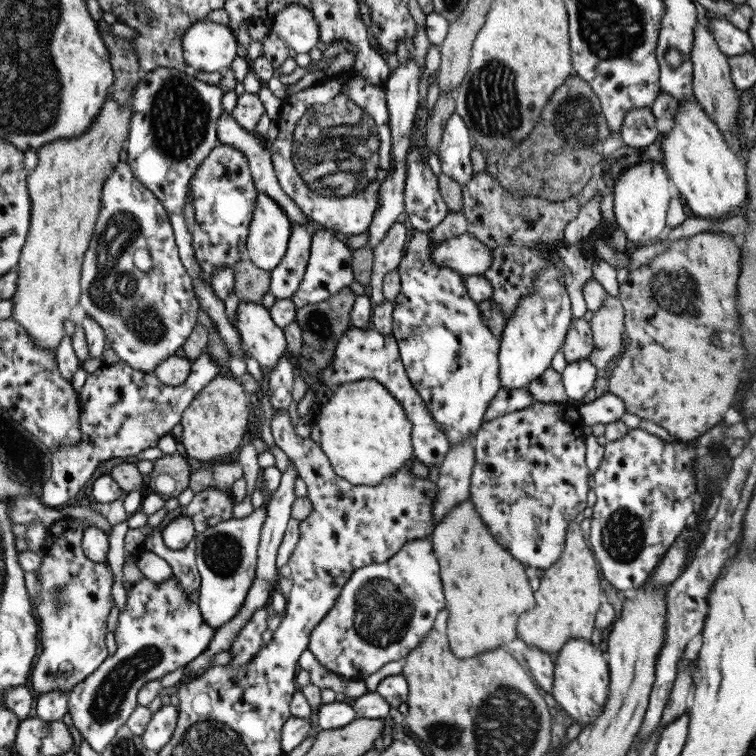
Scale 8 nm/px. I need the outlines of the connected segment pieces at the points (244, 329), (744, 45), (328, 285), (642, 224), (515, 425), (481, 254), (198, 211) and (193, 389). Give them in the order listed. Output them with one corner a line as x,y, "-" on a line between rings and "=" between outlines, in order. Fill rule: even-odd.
240,302
236,314
235,327
241,336
241,342
248,355
256,358
261,364
261,368
266,368
266,374
271,373
272,367
276,366
281,356
287,356
286,331
280,328
273,320
269,309
264,305
254,304
254,302
=
708,13
708,29
712,30
712,37
716,40
718,49
729,58
742,56
748,52
754,52
750,36
735,28
722,17
714,16
=
319,227
312,237
311,253
302,282
291,297
297,310
308,304
326,301
342,289
349,287
354,281
352,263
353,251
347,244
324,230
323,227
=
644,160
624,169
615,181
611,194
617,225
626,233
627,240
640,244
648,244
650,240
660,241
658,236
667,224
667,210
675,190
667,172
658,162
=
534,401
530,406
522,410
509,412
504,416
496,417
494,420
483,422
474,436
475,465
471,476
469,499
472,501
472,504
474,504
476,512
478,512
480,519
486,524
486,528
488,528
489,532
492,534
492,538
496,540
496,543
501,546
506,546
510,554
527,568
548,570
548,568
554,566
564,550
568,526
587,508
587,494
591,489
589,482
592,479
592,472
586,466
586,461
584,461
586,435
584,434
583,425
584,422
580,418
580,413
571,406
571,403
543,403
=
467,231
438,243
432,256
437,265
451,268
463,276
483,275
492,264
493,249
=
234,145
214,147
198,166
190,184
196,220
191,243
200,263
201,277
210,285
218,267
234,268
239,260
249,258
247,236
259,192
244,154
=
208,351
191,361
187,380
175,387
160,382
152,373
142,372
120,360
112,365
102,364
88,373
80,391
79,409
81,441
63,446
53,452
50,480
43,486
41,500
50,508
59,508
74,499
100,462
110,458
136,456
146,448
157,445
165,434
181,422
182,415
201,388
219,374
219,364

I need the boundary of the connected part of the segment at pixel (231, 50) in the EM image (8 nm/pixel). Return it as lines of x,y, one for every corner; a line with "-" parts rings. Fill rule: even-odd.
210,20
195,23
184,32
183,58
190,71
218,72
238,57
236,34
229,26

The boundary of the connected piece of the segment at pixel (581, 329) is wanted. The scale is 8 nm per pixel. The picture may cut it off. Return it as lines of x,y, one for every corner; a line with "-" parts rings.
588,317
571,320
561,348
568,363
587,359
590,356
593,349
593,330

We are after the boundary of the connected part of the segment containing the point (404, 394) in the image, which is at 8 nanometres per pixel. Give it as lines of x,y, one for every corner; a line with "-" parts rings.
372,327
361,331
352,328
349,332
339,338
335,348
335,356
331,363
315,376
309,376
320,384
351,383
356,380
372,378
380,381
400,401
408,420
412,421
411,439
413,444
413,455
429,468
440,466
446,453
450,450
451,444
445,432
434,420
432,413
424,404
422,397
416,392
412,381
408,378
404,364
399,355
397,340
390,335
383,335

